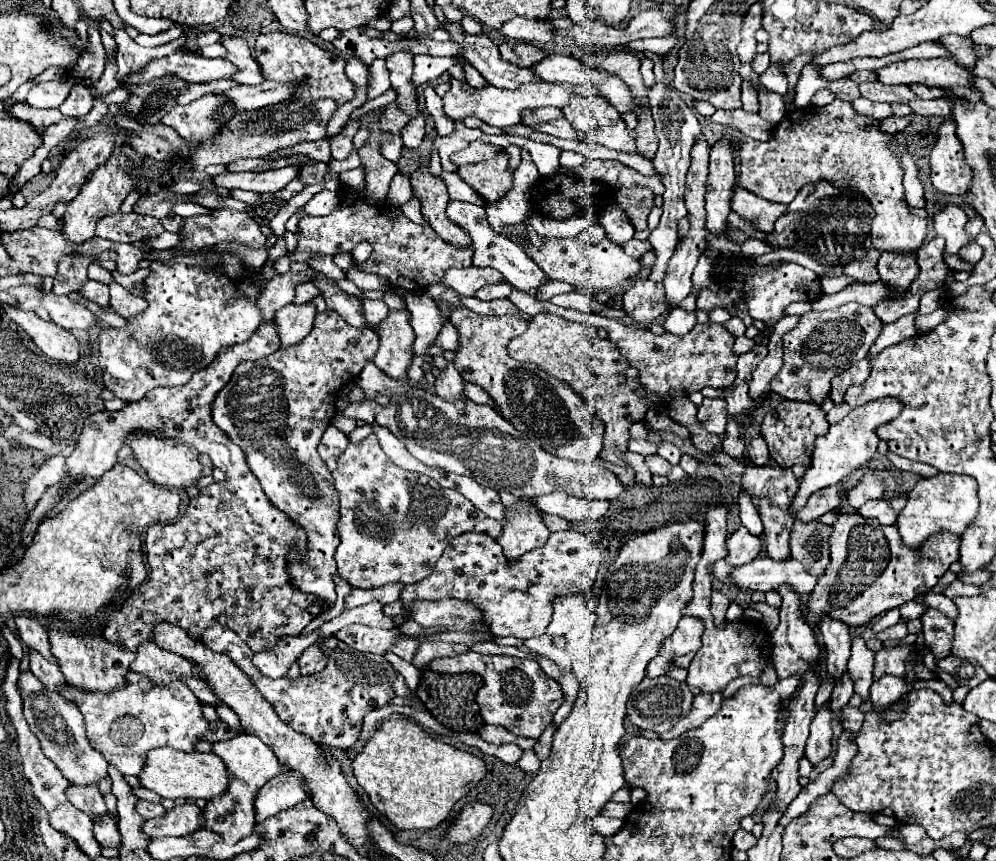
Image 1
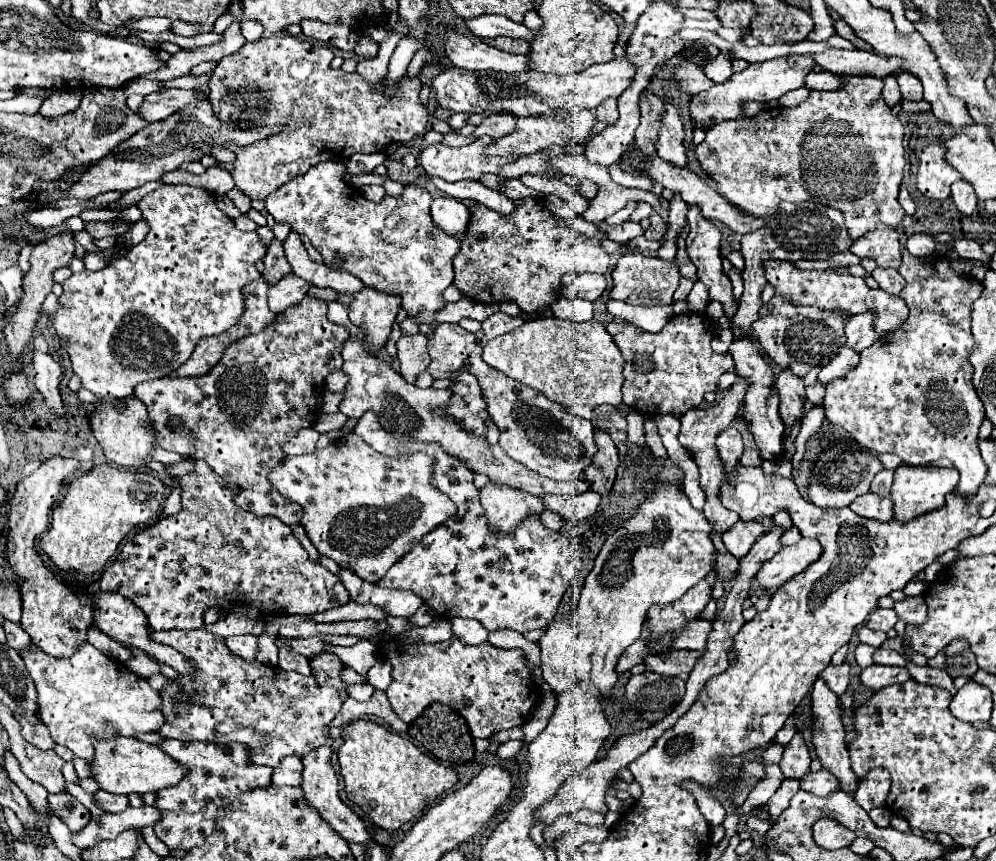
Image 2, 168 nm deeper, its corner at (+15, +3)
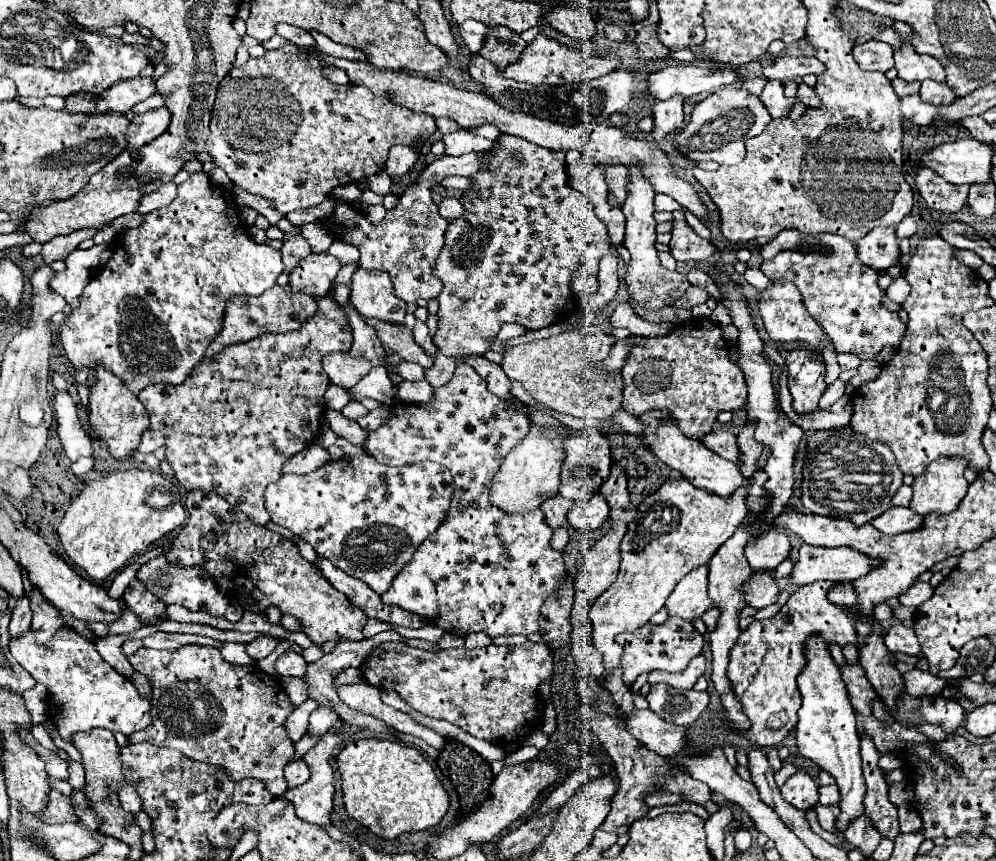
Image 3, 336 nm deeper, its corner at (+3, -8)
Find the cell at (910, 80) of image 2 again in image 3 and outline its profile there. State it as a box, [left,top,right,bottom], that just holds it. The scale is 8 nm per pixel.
[919,80,955,104]

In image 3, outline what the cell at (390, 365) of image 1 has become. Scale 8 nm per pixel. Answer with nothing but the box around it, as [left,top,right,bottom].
[351,268,407,322]

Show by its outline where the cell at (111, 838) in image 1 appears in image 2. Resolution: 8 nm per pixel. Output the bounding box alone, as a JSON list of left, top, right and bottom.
[49,793,91,833]

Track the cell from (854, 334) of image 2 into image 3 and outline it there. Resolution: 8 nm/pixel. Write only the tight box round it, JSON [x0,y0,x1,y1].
[837,354,861,370]

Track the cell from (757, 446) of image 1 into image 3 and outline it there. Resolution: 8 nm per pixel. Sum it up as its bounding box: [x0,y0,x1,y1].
[701,430,739,462]

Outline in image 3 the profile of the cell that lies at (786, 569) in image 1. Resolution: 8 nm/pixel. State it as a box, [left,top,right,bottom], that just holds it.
[791,544,881,586]

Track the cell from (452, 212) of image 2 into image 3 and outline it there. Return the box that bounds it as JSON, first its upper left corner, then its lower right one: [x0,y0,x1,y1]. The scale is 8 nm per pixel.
[439,198,463,220]

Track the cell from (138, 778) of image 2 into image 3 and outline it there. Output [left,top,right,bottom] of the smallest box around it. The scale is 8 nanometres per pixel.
[71,730,121,802]

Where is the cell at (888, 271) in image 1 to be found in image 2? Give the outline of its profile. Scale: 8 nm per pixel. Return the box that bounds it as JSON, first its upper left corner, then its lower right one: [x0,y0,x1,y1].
[851,229,901,269]

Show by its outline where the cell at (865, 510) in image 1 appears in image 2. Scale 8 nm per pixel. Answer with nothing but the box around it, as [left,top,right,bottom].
[849,493,893,521]

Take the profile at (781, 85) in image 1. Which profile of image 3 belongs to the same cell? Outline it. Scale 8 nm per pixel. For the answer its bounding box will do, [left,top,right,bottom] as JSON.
[853,42,895,72]

